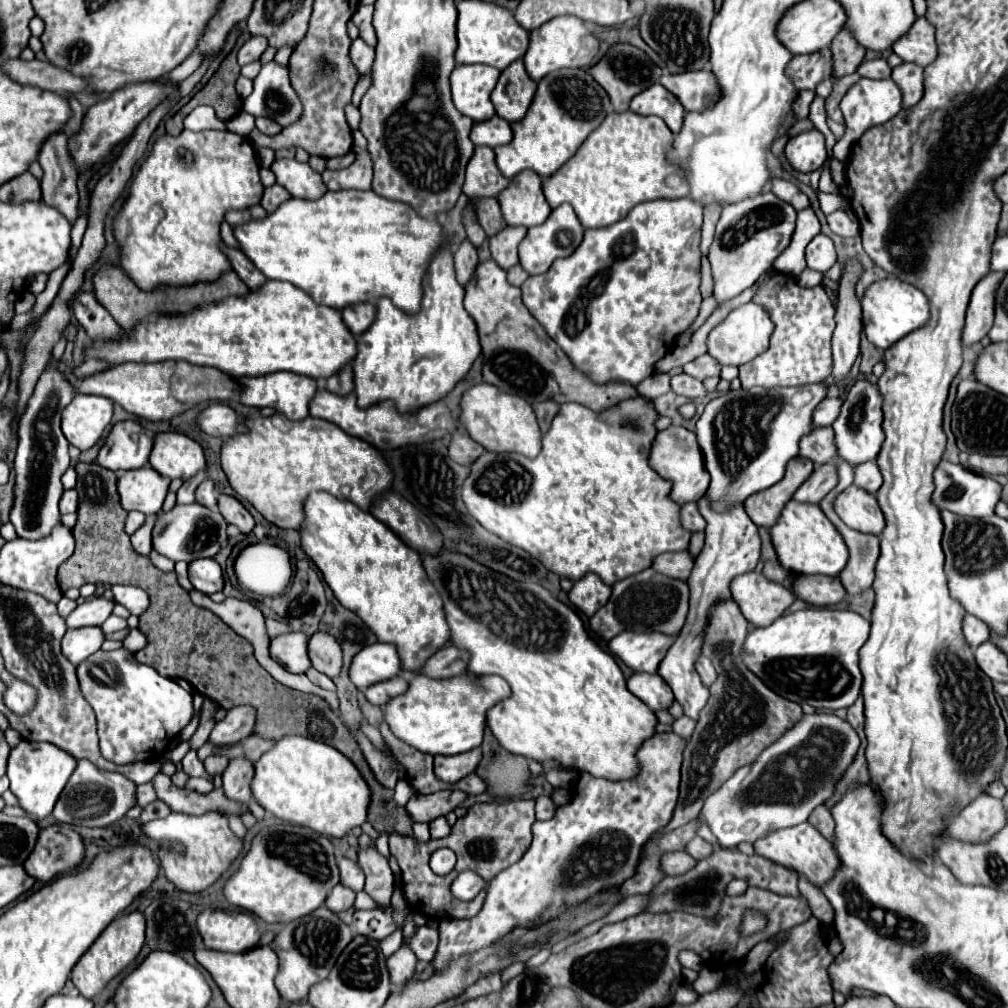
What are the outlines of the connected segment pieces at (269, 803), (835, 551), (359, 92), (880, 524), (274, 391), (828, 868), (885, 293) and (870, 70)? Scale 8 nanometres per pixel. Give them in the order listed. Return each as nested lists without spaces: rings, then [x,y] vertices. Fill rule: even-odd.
[[[301,736],[277,740],[275,748],[255,762],[251,790],[255,800],[273,816],[333,838],[343,838],[361,826],[367,820],[371,802],[367,782],[347,756],[327,744],[317,744]]]
[[[791,500],[771,528],[771,542],[781,566],[795,574],[837,576],[837,572],[841,572],[847,564],[847,546],[843,544],[837,528],[829,522],[817,504]]]
[[[369,72],[363,78],[360,78],[357,82],[353,96],[352,96],[352,104],[355,107],[359,107],[360,101],[364,96],[365,92],[368,90],[369,86],[371,85],[371,73]]]
[[[855,484],[837,494],[833,508],[837,516],[853,530],[881,534],[881,530],[885,528],[885,518],[877,504],[877,498]]]
[[[275,372],[267,376],[257,376],[257,378],[241,378],[239,380],[243,386],[243,392],[239,394],[239,400],[247,406],[263,408],[269,406],[281,414],[285,414],[289,420],[303,420],[309,416],[309,402],[319,390],[319,382],[303,376],[303,374],[291,374],[291,372]]]
[[[803,822],[803,824],[799,824],[795,828],[787,828],[787,830],[783,828],[779,832],[769,834],[765,840],[757,840],[755,854],[763,856],[775,864],[781,864],[785,868],[791,868],[797,874],[803,874],[817,888],[825,886],[835,876],[835,870],[841,866],[835,846],[827,838],[823,838],[819,834],[819,830],[813,828],[809,822]]]
[[[885,278],[873,282],[863,298],[861,298],[861,310],[863,310],[863,332],[867,340],[879,348],[889,348],[909,332],[917,330],[929,320],[929,300],[923,296],[923,292],[909,282],[903,282],[899,278]]]
[[[875,58],[875,60],[863,62],[857,72],[863,78],[873,78],[873,80],[883,80],[883,78],[891,76],[891,68],[889,68],[889,64],[887,64],[885,58]]]

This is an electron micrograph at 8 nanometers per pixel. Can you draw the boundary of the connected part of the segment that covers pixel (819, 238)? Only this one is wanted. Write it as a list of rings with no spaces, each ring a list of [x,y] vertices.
[[[817,234],[807,250],[805,250],[805,262],[811,270],[819,270],[819,272],[827,272],[837,260],[835,254],[835,246],[831,242],[831,238],[827,238],[825,234]]]

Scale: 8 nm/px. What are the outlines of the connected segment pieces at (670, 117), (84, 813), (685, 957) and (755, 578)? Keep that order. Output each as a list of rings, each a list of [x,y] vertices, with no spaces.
[[[653,84],[651,88],[643,90],[639,96],[631,100],[629,108],[637,114],[655,114],[663,118],[669,130],[675,134],[681,130],[683,116],[685,116],[685,110],[679,104],[679,100],[661,84]]]
[[[83,758],[83,760],[79,760],[67,786],[63,788],[59,800],[55,802],[51,816],[59,824],[85,826],[85,828],[105,828],[105,826],[121,820],[127,814],[127,810],[137,804],[135,790],[137,790],[135,782],[127,780],[125,776],[121,776],[117,772],[99,770],[89,760]]]
[[[681,952],[679,962],[681,962],[685,968],[691,968],[691,970],[695,970],[695,972],[699,972],[701,966],[703,966],[703,960],[701,960],[695,952]]]
[[[757,572],[737,576],[731,582],[731,594],[741,614],[753,628],[765,628],[795,600],[789,588],[775,584]]]

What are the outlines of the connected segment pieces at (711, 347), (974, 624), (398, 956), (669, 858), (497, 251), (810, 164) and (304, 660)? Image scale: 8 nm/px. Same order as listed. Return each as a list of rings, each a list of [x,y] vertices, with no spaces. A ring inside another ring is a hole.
[[[747,302],[739,308],[735,308],[733,312],[729,312],[727,318],[709,332],[709,336],[707,336],[707,354],[711,354],[723,366],[725,364],[731,364],[731,366],[747,364],[755,356],[759,356],[761,352],[767,350],[771,332],[773,332],[773,322],[767,316],[767,312],[763,312],[763,308],[759,308],[757,304]]]
[[[969,614],[963,618],[963,634],[965,634],[967,644],[971,648],[977,648],[979,644],[983,644],[983,642],[987,642],[991,638],[987,624],[983,624],[979,618],[969,616]]]
[[[399,948],[395,954],[391,954],[387,958],[391,986],[395,986],[395,988],[405,986],[415,974],[415,964],[417,964],[415,954],[409,948]]]
[[[665,852],[661,856],[661,872],[665,876],[679,876],[687,870],[691,870],[691,866],[695,866],[697,860],[691,858],[687,852]]]
[[[507,226],[501,232],[497,232],[495,236],[489,238],[489,250],[491,250],[491,258],[503,268],[511,268],[515,264],[519,264],[519,256],[517,256],[517,246],[523,240],[523,236],[527,234],[527,228],[523,226]]]
[[[819,130],[793,136],[785,146],[785,158],[797,172],[813,172],[827,160],[825,138]]]
[[[301,632],[279,634],[269,644],[269,654],[275,662],[295,674],[303,674],[311,662],[307,656],[307,636]]]

